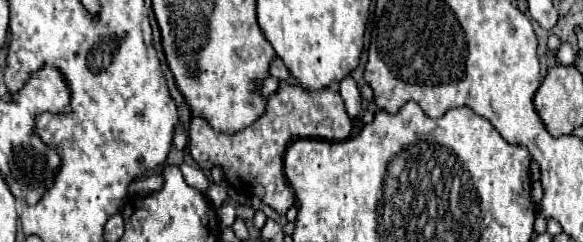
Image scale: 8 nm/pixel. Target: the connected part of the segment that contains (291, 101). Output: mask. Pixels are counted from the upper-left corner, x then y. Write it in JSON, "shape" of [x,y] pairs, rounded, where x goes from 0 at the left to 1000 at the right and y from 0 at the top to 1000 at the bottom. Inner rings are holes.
{"shape":[[[484,331],[480,364],[456,413],[453,471],[432,521],[401,554],[384,554],[367,537],[350,488],[333,479],[326,529],[326,628],[343,694],[360,702],[364,686],[381,686],[384,736],[401,785],[443,810],[453,843],[487,893],[508,835],[484,702],[484,645],[491,636],[491,612],[515,570],[552,570],[566,587],[593,579],[604,545],[604,496],[593,471],[583,380],[525,380],[501,331]]]}

